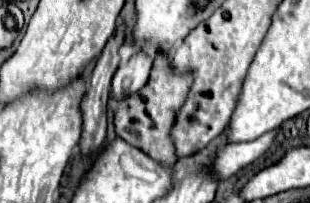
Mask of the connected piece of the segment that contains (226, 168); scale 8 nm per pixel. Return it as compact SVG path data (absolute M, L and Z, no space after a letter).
M270 131L254 141L230 143L230 145L220 147L216 153L214 167L212 167L214 175L218 175L218 179L226 179L226 177L234 175L238 169L242 169L244 165L258 159L270 147L270 141L274 141L274 137L276 137L276 131Z

